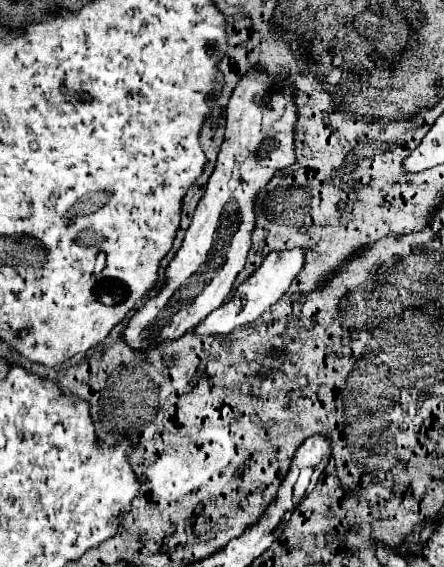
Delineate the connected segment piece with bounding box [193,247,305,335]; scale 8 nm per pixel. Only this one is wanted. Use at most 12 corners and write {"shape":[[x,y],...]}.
{"shape":[[305,251],[269,253],[195,335],[227,335],[287,293]]}

